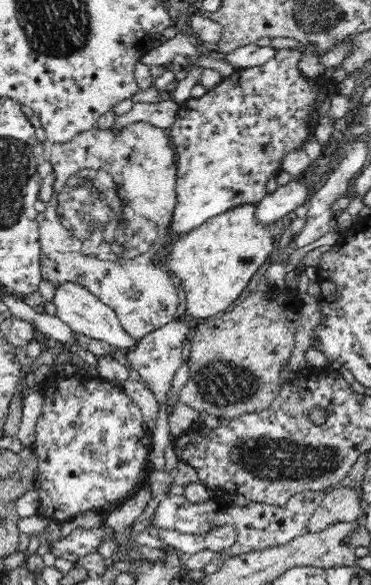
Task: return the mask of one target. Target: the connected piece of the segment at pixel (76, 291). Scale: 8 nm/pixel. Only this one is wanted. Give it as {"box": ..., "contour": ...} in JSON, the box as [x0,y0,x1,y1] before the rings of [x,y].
{"box":[52,282,137,350],"contour":[[[66,282],[57,286],[52,302],[56,306],[56,315],[63,322],[66,322],[73,332],[81,333],[95,340],[102,340],[111,347],[131,350],[134,346],[137,346],[137,340],[123,330],[115,311],[107,304],[103,304],[100,298],[97,298],[87,288],[73,282]]]}

